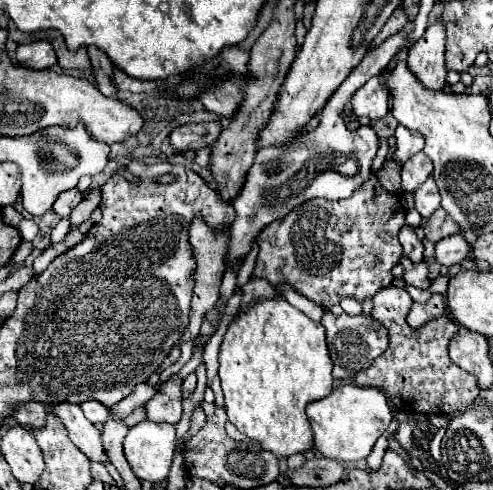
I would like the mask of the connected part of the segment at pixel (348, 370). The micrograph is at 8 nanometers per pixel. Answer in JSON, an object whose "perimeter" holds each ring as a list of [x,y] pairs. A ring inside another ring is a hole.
{"perimeter":[[[324,311],[322,325],[326,327],[326,343],[334,361],[334,379],[354,377],[358,371],[370,367],[372,361],[380,357],[388,347],[388,329],[372,315],[342,313],[340,317],[334,317],[330,311]]]}

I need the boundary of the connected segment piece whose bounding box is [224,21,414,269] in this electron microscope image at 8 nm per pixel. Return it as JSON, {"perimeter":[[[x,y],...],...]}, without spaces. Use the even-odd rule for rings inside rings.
{"perimeter":[[[408,21],[408,25],[404,27],[404,33],[396,33],[396,37],[388,37],[384,45],[378,45],[376,49],[370,49],[364,55],[360,65],[348,75],[348,79],[334,91],[334,95],[324,105],[320,113],[320,123],[314,131],[310,131],[308,135],[300,135],[286,145],[272,145],[272,147],[258,149],[254,165],[248,169],[246,181],[240,189],[240,197],[232,201],[236,209],[236,219],[232,223],[230,243],[224,255],[226,269],[240,265],[242,259],[250,253],[252,249],[250,245],[256,239],[256,235],[272,221],[286,217],[294,207],[314,197],[324,197],[328,201],[348,199],[364,181],[370,179],[372,161],[378,151],[378,137],[372,127],[360,127],[358,131],[346,129],[346,123],[340,117],[340,111],[346,105],[346,101],[354,95],[354,91],[362,87],[370,77],[378,75],[392,61],[392,57],[400,51],[400,47],[406,45],[406,35],[412,31],[412,27],[414,27],[414,21]],[[334,155],[346,155],[346,157],[356,159],[356,165],[360,167],[360,171],[354,177],[346,177],[338,173],[332,161]]]}

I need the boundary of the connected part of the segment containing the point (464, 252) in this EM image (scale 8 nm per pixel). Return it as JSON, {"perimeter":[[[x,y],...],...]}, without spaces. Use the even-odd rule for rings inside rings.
{"perimeter":[[[450,235],[436,243],[434,257],[440,265],[452,267],[452,265],[462,263],[468,257],[468,251],[470,251],[470,245],[464,239],[464,235]]]}

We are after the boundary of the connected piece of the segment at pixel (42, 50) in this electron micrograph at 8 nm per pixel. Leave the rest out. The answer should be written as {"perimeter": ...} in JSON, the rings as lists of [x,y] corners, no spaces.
{"perimeter":[[[44,39],[26,43],[26,45],[18,45],[16,57],[18,57],[18,63],[24,69],[30,69],[30,71],[50,69],[50,67],[54,67],[58,63],[52,45],[48,41],[44,41]]]}

